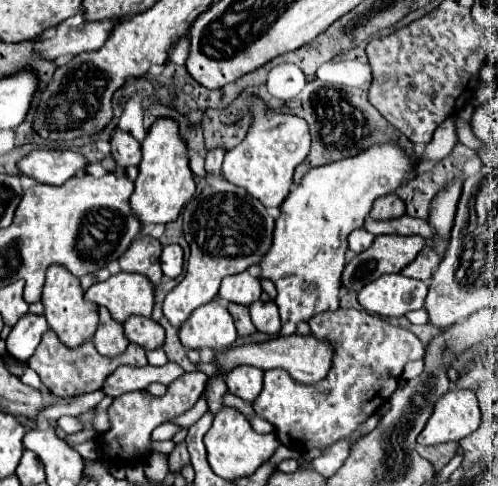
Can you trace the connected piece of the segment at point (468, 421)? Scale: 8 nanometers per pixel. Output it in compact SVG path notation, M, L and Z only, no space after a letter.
M453 388L443 394L427 420L427 426L419 434L417 442L425 446L461 440L475 432L481 424L481 408L473 390Z

